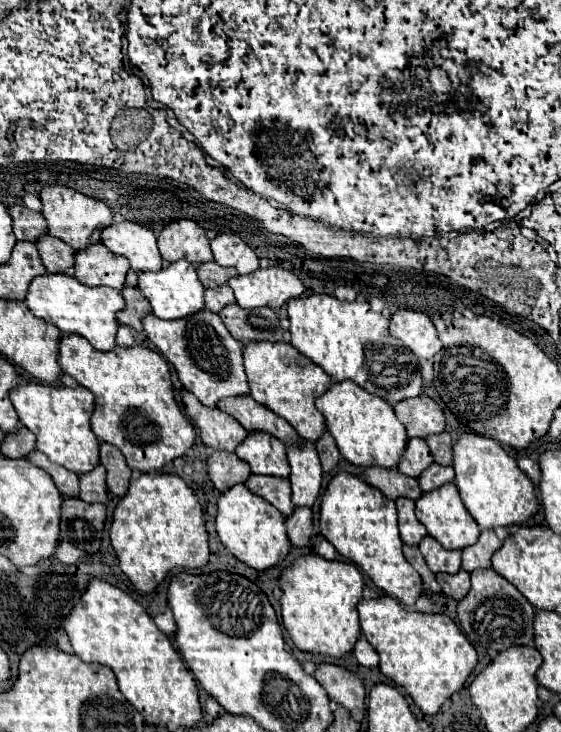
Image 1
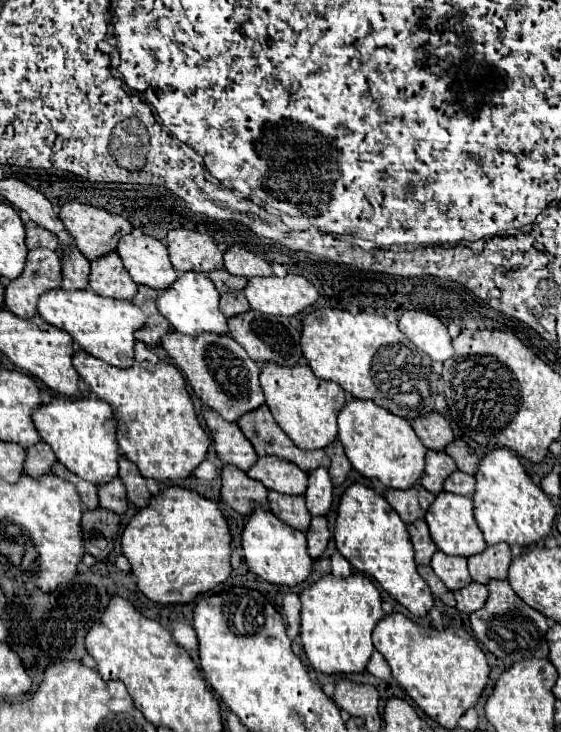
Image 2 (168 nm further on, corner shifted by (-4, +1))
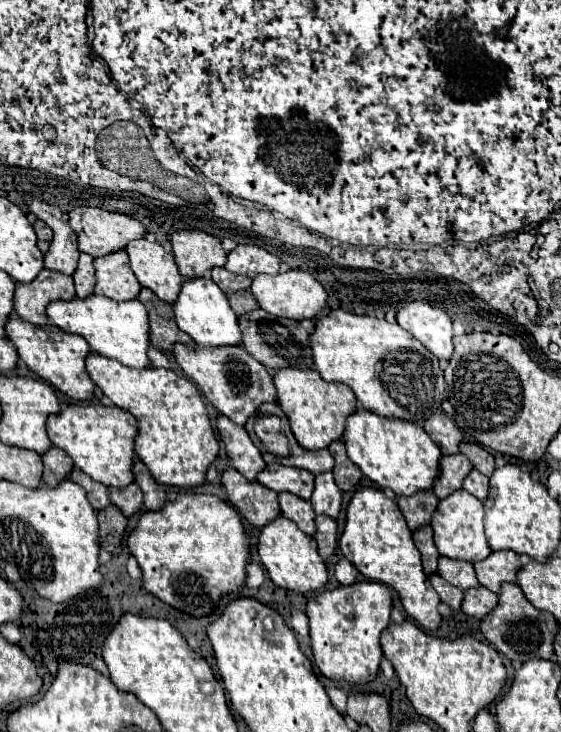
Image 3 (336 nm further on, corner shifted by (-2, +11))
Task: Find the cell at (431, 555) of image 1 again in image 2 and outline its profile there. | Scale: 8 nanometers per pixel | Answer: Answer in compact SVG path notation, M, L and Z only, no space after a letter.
M437 551L431 559L431 567L449 591L457 591L461 587L467 587L467 583L473 581L467 571L465 557L449 557L449 555Z

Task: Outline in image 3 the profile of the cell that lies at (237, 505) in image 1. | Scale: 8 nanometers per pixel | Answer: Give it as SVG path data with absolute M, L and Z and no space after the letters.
M279 515L277 519L261 527L257 551L259 551L259 559L265 565L271 581L279 587L305 593L305 591L315 591L327 583L327 567L317 553L315 539L303 533L291 519L283 515Z

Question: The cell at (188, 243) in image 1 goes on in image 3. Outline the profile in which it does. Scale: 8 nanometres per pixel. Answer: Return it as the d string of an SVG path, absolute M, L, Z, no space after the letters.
M183 229L171 235L175 263L183 277L203 277L211 267L225 265L221 241L197 229Z

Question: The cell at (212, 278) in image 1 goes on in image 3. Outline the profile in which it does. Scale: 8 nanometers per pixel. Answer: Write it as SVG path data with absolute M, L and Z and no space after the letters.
M213 267L211 269L211 279L219 285L219 289L225 295L231 295L235 291L241 291L241 289L249 289L251 287L251 277L229 273L225 267Z

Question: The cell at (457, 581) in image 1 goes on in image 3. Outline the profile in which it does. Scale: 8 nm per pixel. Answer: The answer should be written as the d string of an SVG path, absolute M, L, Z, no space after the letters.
M483 585L471 587L471 589L465 591L461 611L465 611L471 617L483 619L495 607L495 601L497 601L497 595L491 593L487 587L483 587Z

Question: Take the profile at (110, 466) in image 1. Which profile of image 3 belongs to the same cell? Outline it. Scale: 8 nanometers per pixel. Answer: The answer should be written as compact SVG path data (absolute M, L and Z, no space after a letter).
M135 459L133 463L133 477L135 477L135 483L141 487L143 491L143 503L147 509L155 511L155 509L161 509L163 503L167 501L167 495L165 495L165 489L161 483L157 483L151 473L147 471L147 467Z

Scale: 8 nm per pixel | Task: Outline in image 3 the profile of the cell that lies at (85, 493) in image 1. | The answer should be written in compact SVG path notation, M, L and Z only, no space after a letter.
M131 483L123 489L109 487L109 499L115 507L119 507L123 511L125 517L131 517L143 505L143 495L141 495L141 489L137 483Z

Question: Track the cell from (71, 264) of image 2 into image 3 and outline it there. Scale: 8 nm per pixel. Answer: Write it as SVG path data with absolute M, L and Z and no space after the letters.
M81 253L77 261L77 269L73 273L75 281L75 293L79 297L87 297L95 291L95 273L93 273L93 257L87 253Z

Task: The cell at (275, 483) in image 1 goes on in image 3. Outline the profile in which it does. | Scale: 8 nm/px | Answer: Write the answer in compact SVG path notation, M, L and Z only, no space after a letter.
M283 491L283 493L279 493L279 507L281 507L281 515L295 521L295 525L303 533L307 533L307 535L315 533L315 511L311 509L309 501Z

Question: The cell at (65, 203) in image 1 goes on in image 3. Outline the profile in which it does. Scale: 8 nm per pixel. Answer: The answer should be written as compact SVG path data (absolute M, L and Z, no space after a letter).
M99 207L73 209L69 213L69 225L79 237L79 251L93 257L119 251L127 241L141 239L145 235L141 221Z

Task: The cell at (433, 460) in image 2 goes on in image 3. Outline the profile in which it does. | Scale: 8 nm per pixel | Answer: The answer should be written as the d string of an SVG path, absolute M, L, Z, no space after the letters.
M461 453L457 455L447 455L439 459L439 477L435 479L433 491L439 499L451 495L453 491L461 489L463 477L473 469L473 465L469 463L469 459Z

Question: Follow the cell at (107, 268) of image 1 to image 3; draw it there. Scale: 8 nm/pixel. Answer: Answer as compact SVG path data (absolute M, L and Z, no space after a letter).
M123 249L113 251L105 257L97 257L93 265L95 265L95 279L97 279L95 291L97 293L115 301L137 297L141 285L137 277L131 273L127 253Z

